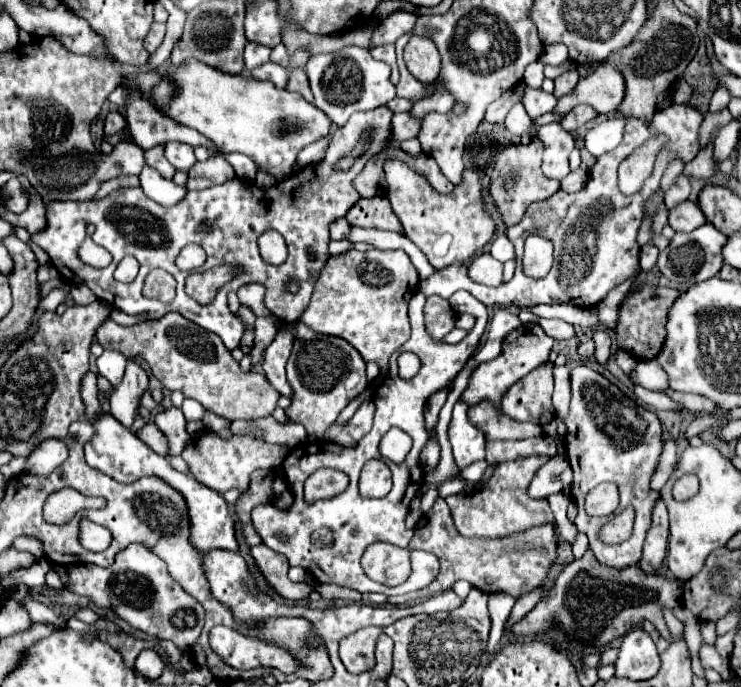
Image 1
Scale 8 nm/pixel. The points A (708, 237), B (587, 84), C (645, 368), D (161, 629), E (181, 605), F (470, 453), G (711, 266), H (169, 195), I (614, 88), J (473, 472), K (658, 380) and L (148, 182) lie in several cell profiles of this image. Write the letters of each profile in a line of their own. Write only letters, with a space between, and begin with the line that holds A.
A G
B I
C K
D E
F
H L
J

